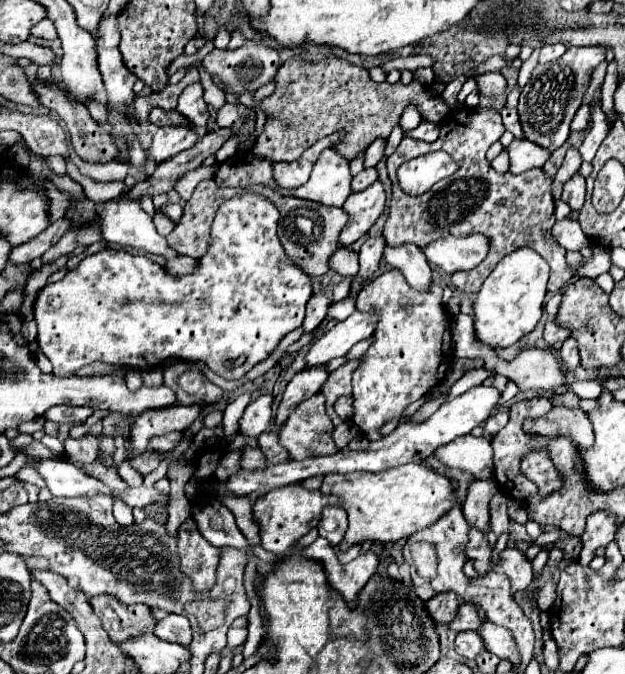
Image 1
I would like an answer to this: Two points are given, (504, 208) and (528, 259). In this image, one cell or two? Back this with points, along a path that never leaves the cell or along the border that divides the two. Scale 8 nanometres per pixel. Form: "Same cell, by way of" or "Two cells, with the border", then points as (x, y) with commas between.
Two cells, with the border (477, 294), (484, 280), (508, 254), (515, 252), (518, 248), (526, 247), (535, 250), (549, 264), (550, 271), (547, 283), (547, 293), (549, 295)

